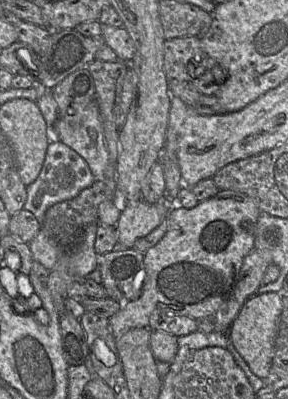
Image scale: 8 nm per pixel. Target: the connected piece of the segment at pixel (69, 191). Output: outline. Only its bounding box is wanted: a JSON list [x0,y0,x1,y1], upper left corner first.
[23,138,95,224]

